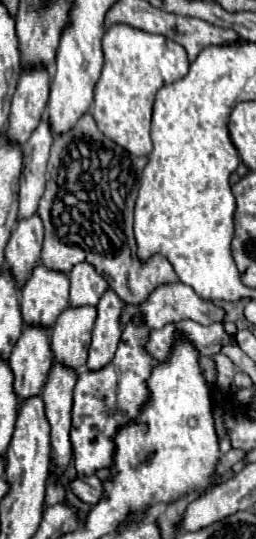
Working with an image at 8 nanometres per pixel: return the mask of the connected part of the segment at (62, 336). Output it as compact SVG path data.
M69 307L59 315L51 329L51 353L55 363L61 361L61 365L69 365L73 371L85 367L95 317L95 307Z

